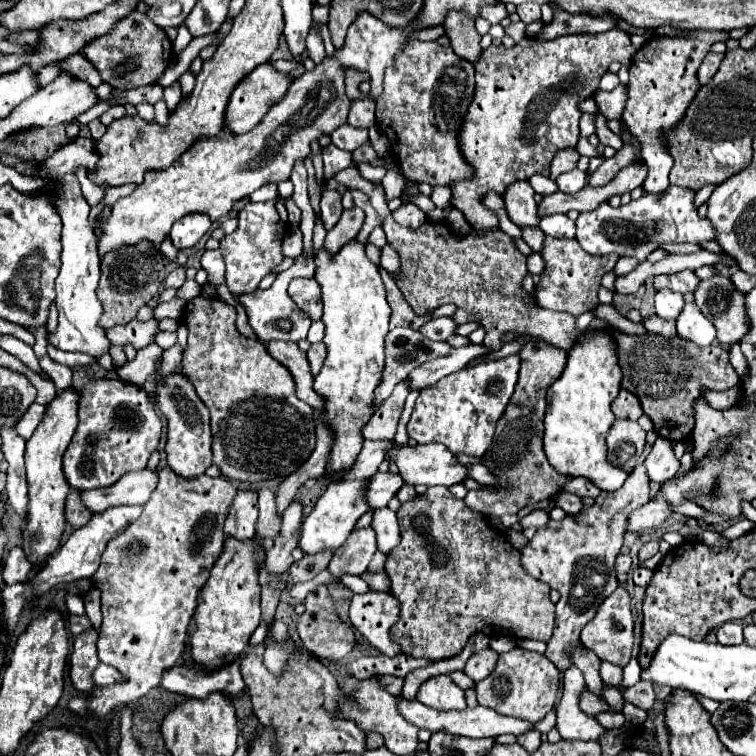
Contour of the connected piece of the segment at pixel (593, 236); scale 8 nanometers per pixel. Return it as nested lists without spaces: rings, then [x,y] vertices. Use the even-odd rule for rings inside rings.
[[[671,185],[661,195],[645,193],[637,201],[631,201],[627,205],[611,207],[609,203],[599,205],[595,211],[581,213],[577,217],[577,241],[589,255],[633,255],[639,261],[645,261],[651,251],[659,247],[663,241],[689,241],[689,243],[701,243],[715,239],[715,229],[707,219],[701,219],[697,215],[697,209],[693,205],[695,191],[675,187]]]

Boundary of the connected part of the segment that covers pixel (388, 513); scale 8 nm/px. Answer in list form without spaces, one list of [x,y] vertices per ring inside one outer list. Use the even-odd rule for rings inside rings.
[[[389,507],[383,509],[373,509],[373,521],[371,529],[375,529],[377,535],[377,549],[383,553],[389,553],[395,545],[399,545],[399,523],[395,513]]]

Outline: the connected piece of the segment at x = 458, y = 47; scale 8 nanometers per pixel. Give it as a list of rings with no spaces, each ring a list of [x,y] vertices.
[[[457,9],[447,13],[447,17],[443,21],[445,35],[451,41],[451,49],[459,57],[463,57],[471,63],[475,63],[481,55],[481,47],[479,47],[481,35],[475,31],[473,21],[475,21],[473,17],[467,17],[467,13],[459,13]]]

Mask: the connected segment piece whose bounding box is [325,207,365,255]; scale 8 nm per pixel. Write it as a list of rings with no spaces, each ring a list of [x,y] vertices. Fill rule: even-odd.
[[[353,207],[351,211],[345,211],[339,219],[339,223],[327,233],[325,237],[325,249],[327,253],[335,255],[343,245],[347,245],[347,241],[355,239],[355,235],[359,233],[361,225],[363,225],[365,213],[357,207]]]

